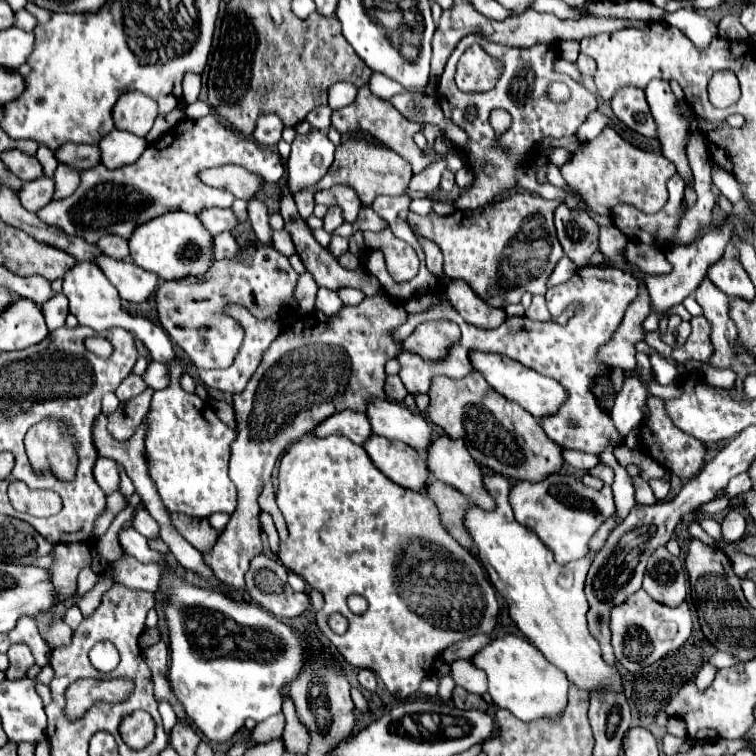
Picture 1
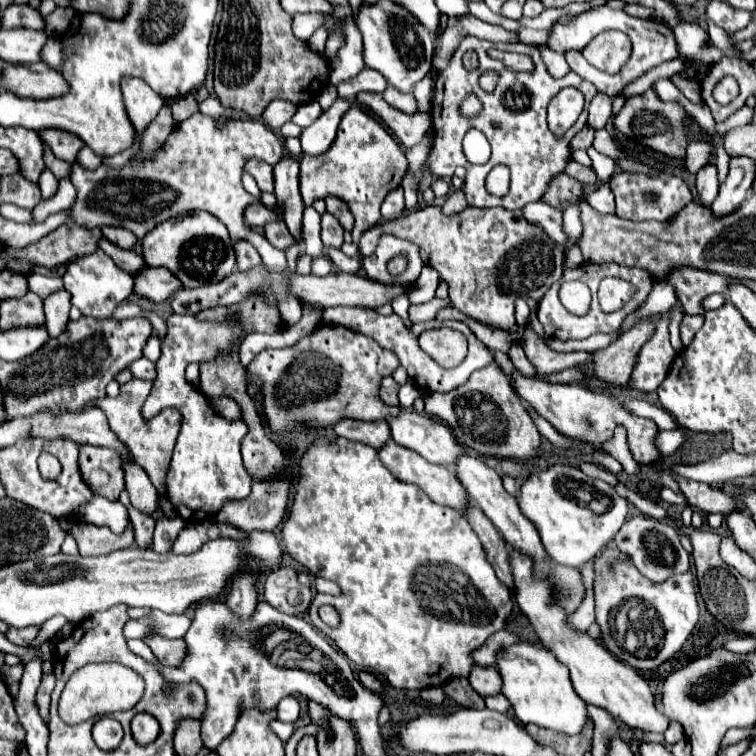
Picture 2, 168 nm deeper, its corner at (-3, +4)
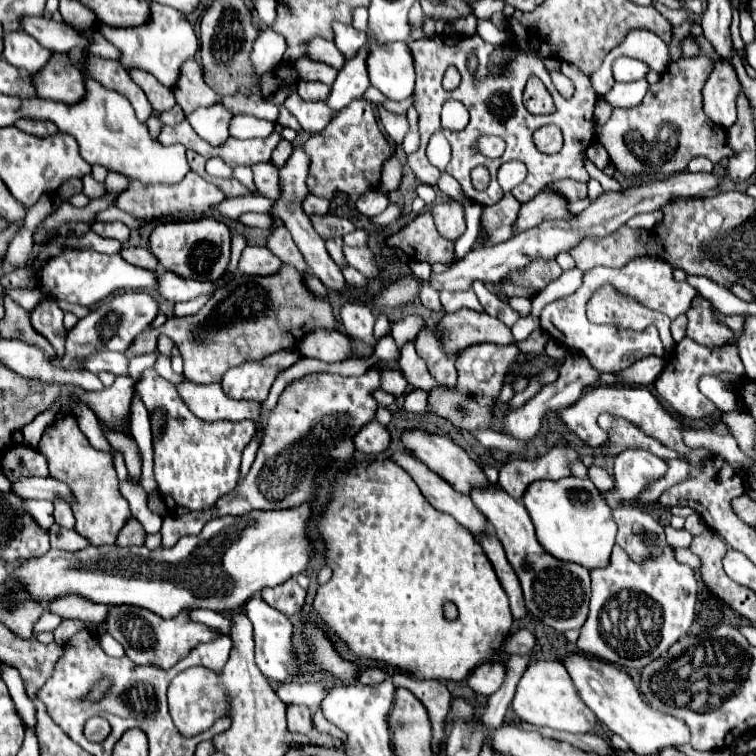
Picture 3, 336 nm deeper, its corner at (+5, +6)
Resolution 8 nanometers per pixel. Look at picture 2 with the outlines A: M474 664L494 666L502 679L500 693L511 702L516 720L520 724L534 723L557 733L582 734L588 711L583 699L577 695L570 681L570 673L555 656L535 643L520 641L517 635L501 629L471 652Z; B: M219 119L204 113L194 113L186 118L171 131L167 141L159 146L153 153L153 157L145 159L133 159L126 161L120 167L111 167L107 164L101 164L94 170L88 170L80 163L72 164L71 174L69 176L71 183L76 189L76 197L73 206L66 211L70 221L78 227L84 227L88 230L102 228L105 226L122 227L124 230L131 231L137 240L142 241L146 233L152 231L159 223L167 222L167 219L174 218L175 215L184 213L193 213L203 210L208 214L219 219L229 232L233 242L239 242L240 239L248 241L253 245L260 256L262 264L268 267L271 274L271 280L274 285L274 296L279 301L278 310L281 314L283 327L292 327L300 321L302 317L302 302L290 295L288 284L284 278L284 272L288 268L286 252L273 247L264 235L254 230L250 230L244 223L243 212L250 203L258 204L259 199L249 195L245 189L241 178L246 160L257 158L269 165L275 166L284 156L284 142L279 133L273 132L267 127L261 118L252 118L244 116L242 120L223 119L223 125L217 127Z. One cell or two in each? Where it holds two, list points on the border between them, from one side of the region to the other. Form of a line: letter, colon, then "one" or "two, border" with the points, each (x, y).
A: two, border (519, 641), (504, 646), (497, 653), (494, 665)
B: one

